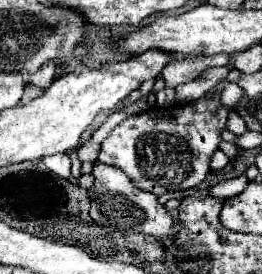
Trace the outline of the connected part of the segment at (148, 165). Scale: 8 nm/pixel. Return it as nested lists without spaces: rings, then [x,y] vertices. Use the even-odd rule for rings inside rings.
[[[226,80],[216,86],[214,98],[198,98],[192,106],[156,108],[122,120],[110,136],[102,142],[98,160],[120,168],[140,190],[162,196],[164,192],[190,190],[204,182],[210,174],[210,158],[218,150],[220,130],[226,128],[230,108],[220,106],[220,92],[226,88]]]

